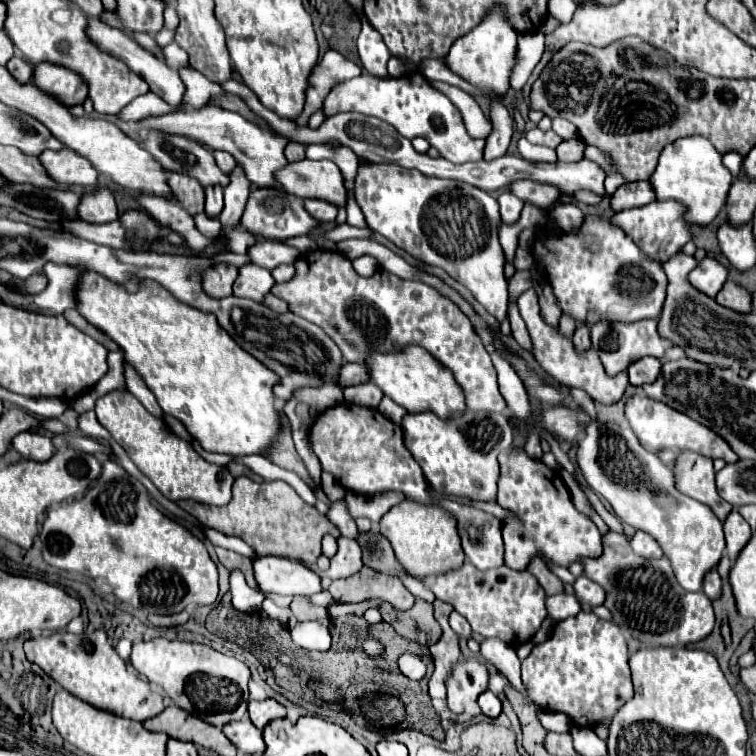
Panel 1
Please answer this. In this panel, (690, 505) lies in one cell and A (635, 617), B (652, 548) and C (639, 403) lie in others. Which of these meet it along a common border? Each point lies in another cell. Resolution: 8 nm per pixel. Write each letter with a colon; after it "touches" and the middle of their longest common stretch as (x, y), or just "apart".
A: touches (676, 578)
B: touches (652, 537)
C: touches (639, 440)

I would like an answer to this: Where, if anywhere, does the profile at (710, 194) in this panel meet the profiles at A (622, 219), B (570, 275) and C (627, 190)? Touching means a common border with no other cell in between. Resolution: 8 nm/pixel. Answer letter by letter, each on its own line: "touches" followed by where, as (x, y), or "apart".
A: touches (680, 203)
B: apart
C: touches (653, 188)

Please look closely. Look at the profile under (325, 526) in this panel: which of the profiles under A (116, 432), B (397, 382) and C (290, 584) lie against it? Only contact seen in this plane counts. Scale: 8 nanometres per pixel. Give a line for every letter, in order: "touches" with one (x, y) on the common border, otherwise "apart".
A: touches (209, 503)
B: apart
C: touches (284, 557)

